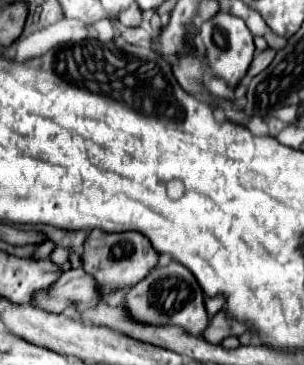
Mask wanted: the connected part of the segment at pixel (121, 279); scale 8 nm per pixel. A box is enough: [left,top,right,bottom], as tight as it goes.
[83,229,157,301]

